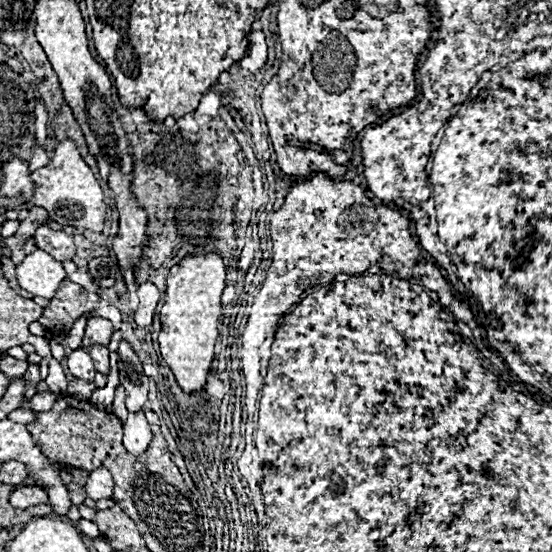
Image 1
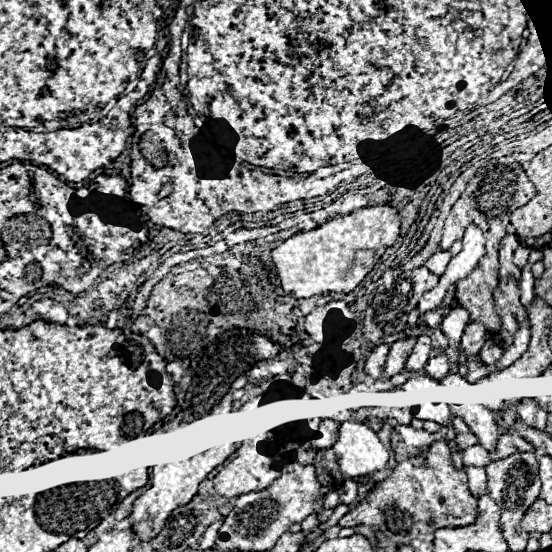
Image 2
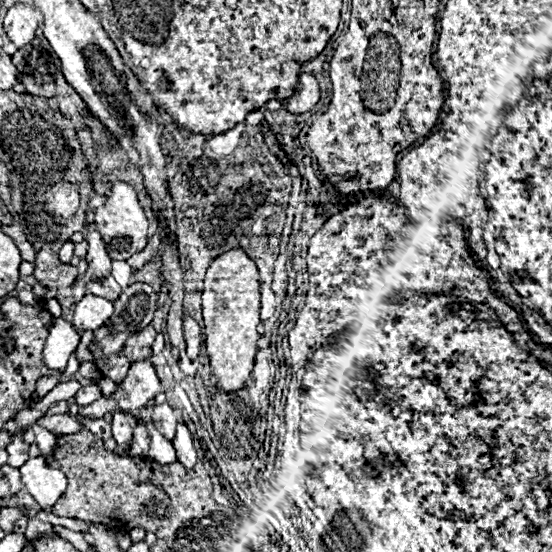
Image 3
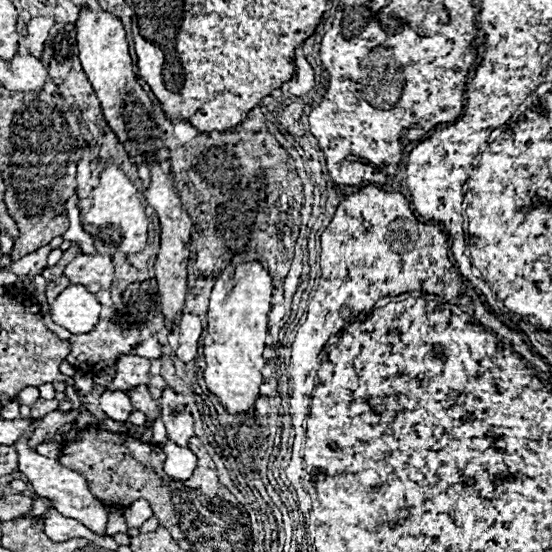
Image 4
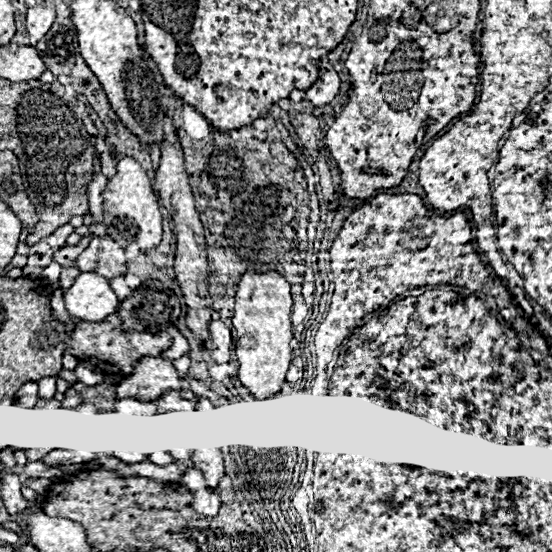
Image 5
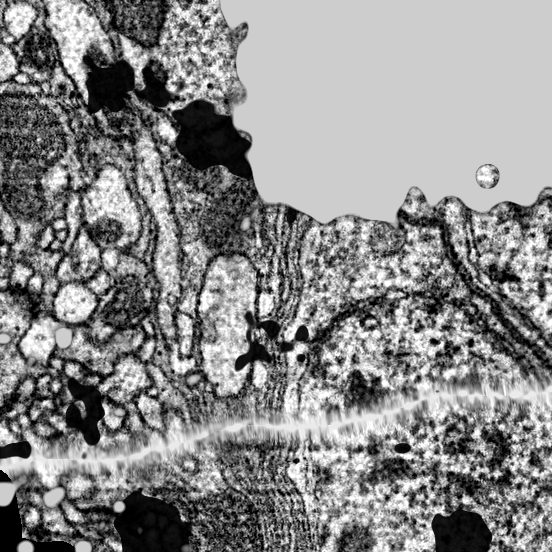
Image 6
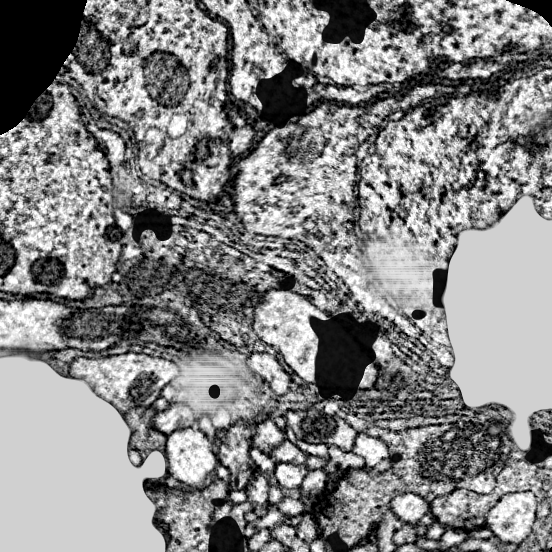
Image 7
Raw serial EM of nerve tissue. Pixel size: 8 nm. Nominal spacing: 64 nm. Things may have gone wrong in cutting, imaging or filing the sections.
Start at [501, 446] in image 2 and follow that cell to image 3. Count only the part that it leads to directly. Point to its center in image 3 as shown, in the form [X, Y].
[8, 484]

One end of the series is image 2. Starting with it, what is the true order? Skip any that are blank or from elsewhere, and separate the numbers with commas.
2, 7, 1, 4, 5, 6, 3

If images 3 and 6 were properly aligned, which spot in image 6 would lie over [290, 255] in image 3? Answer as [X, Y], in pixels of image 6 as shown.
[282, 249]

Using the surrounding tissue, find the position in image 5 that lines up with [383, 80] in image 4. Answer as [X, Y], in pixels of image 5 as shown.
[406, 82]

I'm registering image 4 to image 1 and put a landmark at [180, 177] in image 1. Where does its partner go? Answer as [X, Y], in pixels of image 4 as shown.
[223, 188]

